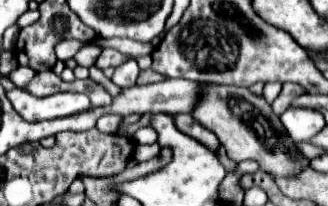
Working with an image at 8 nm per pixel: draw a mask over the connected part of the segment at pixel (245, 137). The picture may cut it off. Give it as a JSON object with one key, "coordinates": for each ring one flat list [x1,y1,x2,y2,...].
{"coordinates":[[212,85,208,99,204,99,204,107,200,107,200,111,192,111,192,115,218,135,220,143,228,151,228,157,236,163,252,159,260,165,260,171,272,177,296,177,310,165,308,157,300,153,296,143,292,143,288,137,288,131,284,131,284,125,272,107,262,97,250,93,246,87]]}

